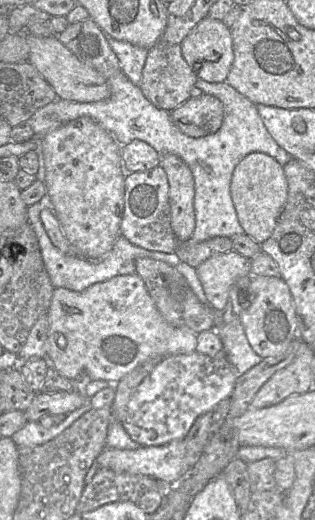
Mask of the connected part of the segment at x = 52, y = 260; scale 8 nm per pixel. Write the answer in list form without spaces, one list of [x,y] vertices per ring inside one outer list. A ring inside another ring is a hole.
[[[47,199],[40,200],[28,207],[27,216],[28,223],[30,223],[36,233],[44,266],[54,289],[62,287],[72,291],[81,292],[94,283],[106,281],[117,275],[133,274],[136,272],[136,260],[142,257],[161,260],[174,267],[176,267],[180,262],[180,259],[177,257],[175,252],[164,253],[159,251],[150,251],[132,244],[123,235],[119,235],[111,250],[102,258],[97,260],[89,260],[73,253],[63,253],[52,243],[41,221],[40,212],[46,206]]]

